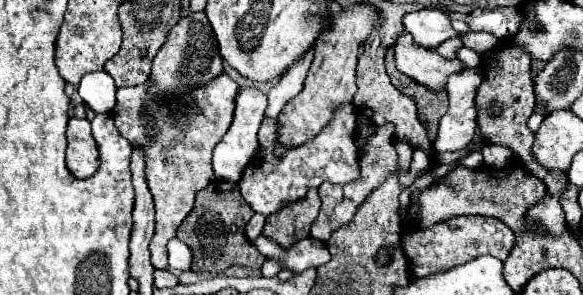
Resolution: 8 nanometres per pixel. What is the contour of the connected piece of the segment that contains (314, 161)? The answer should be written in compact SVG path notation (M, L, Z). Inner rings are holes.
M345 104L335 112L335 118L325 130L313 138L309 144L303 144L299 148L287 150L285 156L277 158L275 152L275 140L277 140L277 120L265 118L259 128L259 144L263 160L257 156L249 162L249 166L243 172L243 178L239 182L241 196L251 206L253 212L263 214L265 218L273 212L279 212L287 204L305 198L309 188L319 188L323 182L331 184L347 184L359 178L359 158L357 148L353 144L353 128L355 128L355 106Z

